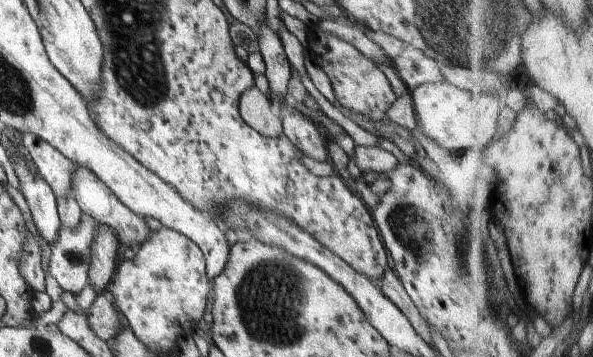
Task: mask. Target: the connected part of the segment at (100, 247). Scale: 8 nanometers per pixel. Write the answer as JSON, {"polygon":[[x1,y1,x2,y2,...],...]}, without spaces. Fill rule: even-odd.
{"polygon":[[101,225,92,242,92,261,88,270,88,284,97,294,106,291,117,270,117,258,122,253,114,230]]}

